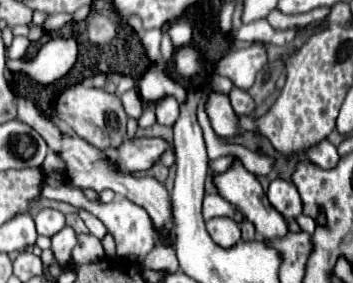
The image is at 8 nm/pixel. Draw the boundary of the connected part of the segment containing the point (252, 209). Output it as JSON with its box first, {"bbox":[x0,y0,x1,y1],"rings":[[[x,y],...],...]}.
{"bbox":[213,162,289,240],"rings":[[[235,162],[233,168],[227,170],[225,174],[215,174],[213,180],[215,180],[217,188],[219,188],[219,194],[221,194],[225,200],[229,200],[237,210],[241,210],[243,216],[245,216],[245,220],[249,220],[249,222],[255,226],[257,236],[261,236],[263,240],[275,240],[275,238],[287,236],[287,232],[289,232],[287,220],[269,204],[263,188],[261,188],[261,184],[259,184],[259,180],[257,180],[253,174],[249,174],[249,172],[243,168],[241,162]]]}

